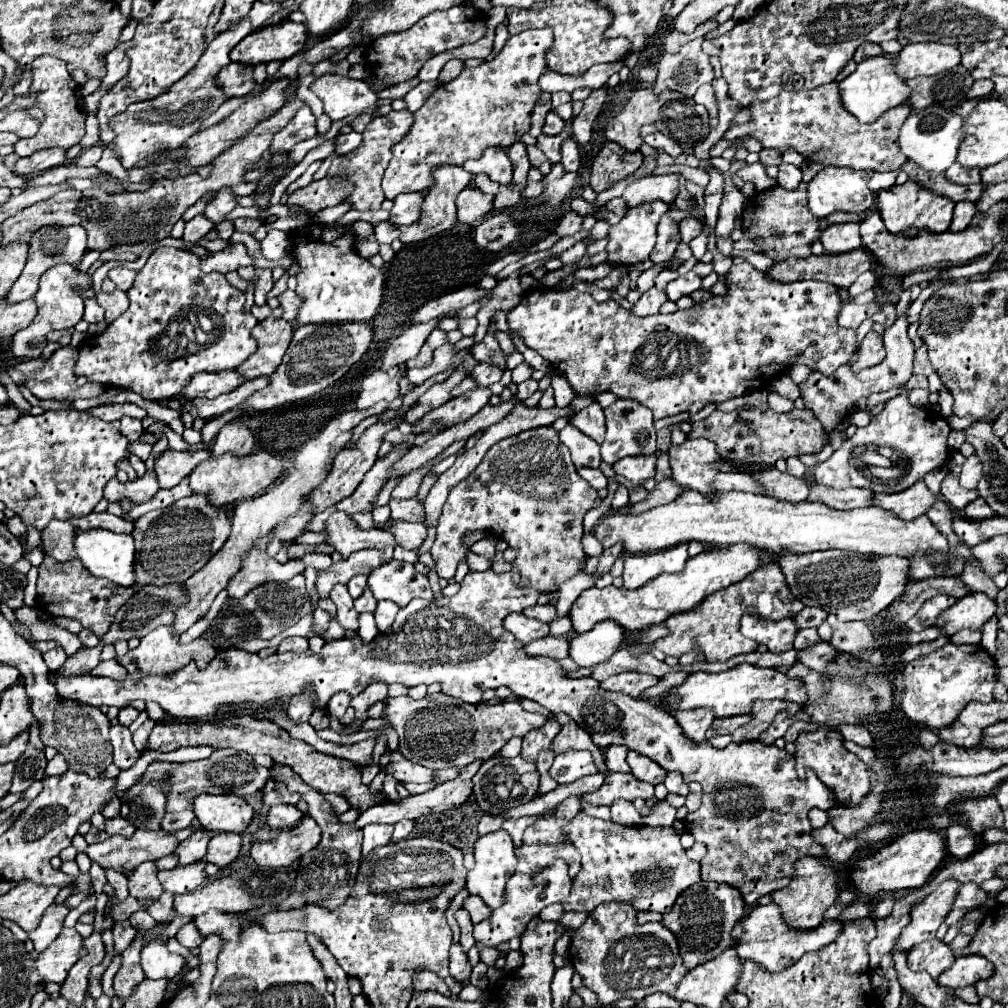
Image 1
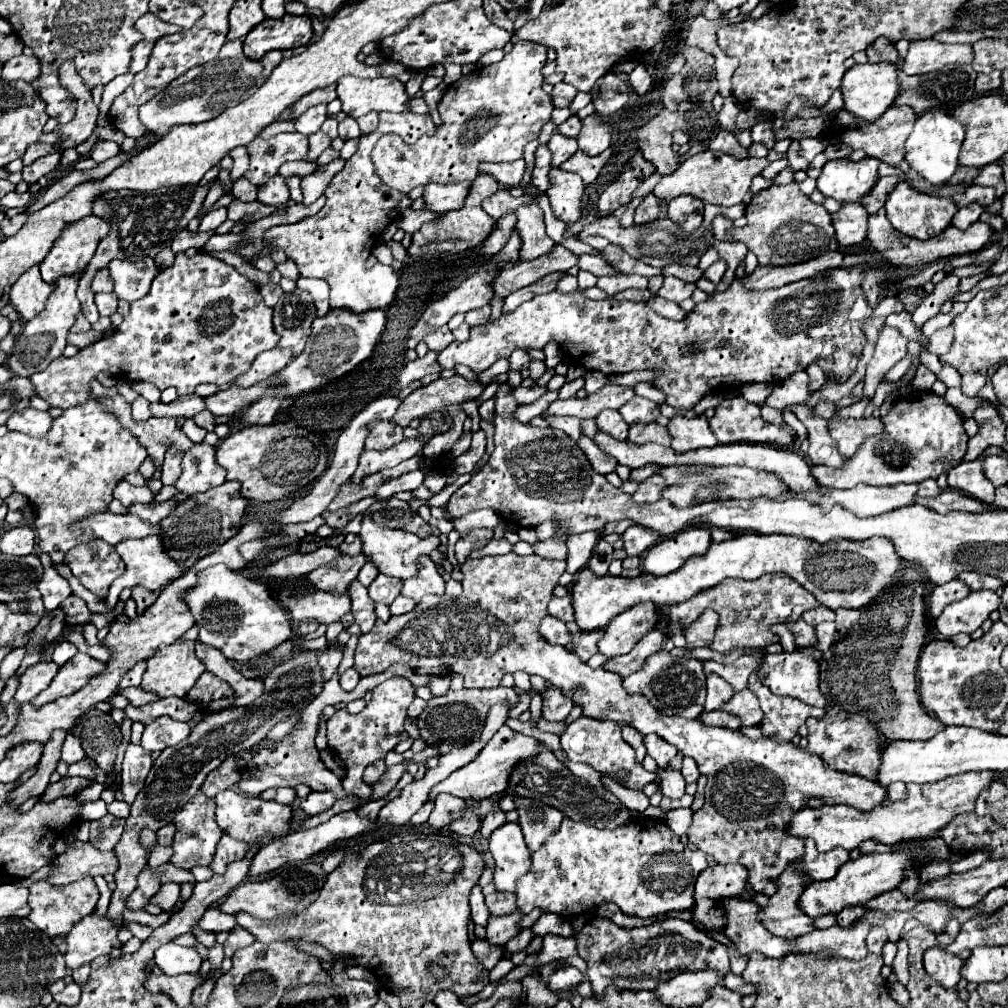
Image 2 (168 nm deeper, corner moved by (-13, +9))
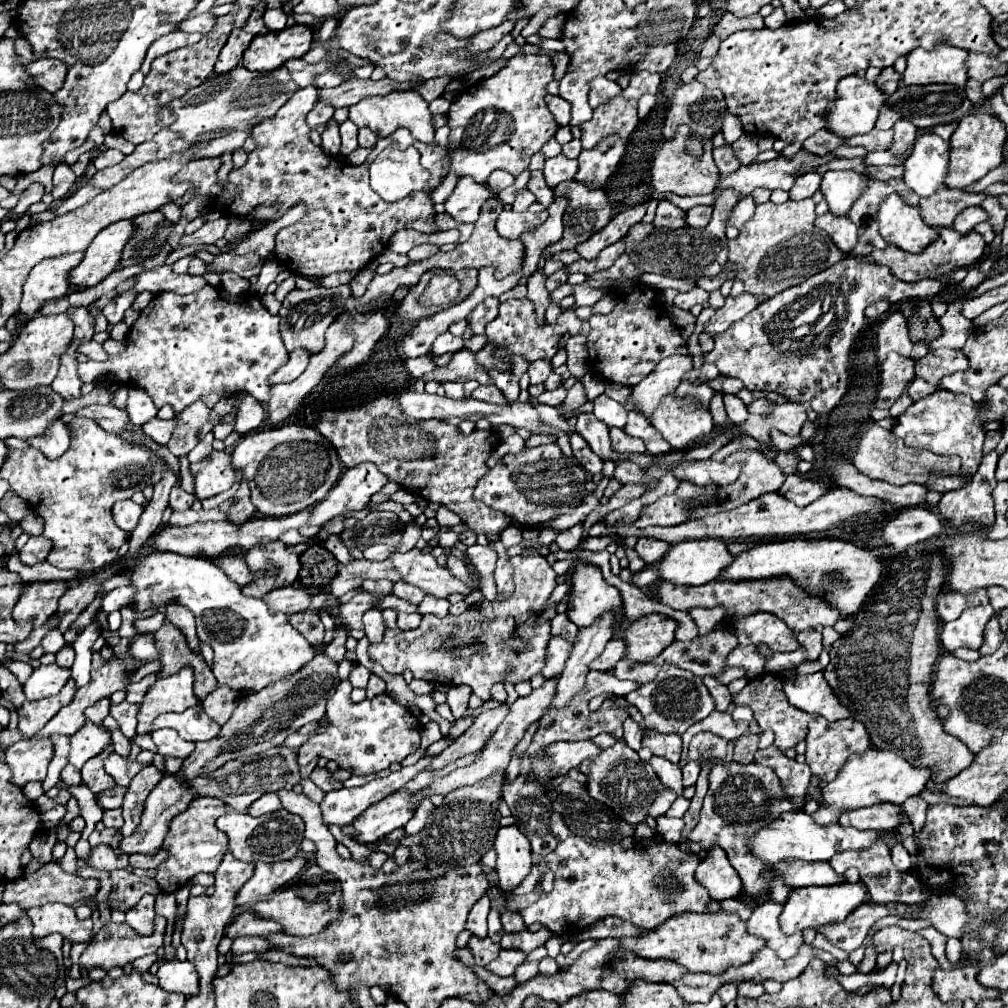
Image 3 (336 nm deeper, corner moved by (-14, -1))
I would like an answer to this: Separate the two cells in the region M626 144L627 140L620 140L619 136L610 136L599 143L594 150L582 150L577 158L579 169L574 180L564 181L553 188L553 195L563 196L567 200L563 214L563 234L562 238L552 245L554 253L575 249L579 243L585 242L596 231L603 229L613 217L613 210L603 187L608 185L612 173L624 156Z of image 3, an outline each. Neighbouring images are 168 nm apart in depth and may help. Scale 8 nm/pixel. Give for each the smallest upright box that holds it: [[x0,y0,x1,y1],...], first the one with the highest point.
[[574,136,627,187],[552,180,614,253]]

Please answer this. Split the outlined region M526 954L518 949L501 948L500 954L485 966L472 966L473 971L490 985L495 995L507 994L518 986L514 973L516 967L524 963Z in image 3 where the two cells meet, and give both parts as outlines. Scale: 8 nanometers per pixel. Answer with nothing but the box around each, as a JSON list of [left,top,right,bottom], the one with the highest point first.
[[485,948,526,977],[472,964,519,995]]

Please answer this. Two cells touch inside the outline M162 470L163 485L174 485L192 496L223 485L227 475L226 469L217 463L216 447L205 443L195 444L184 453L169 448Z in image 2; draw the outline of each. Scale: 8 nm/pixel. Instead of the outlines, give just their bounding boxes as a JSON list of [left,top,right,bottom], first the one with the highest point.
[[176,443,226,494],[161,447,184,486]]

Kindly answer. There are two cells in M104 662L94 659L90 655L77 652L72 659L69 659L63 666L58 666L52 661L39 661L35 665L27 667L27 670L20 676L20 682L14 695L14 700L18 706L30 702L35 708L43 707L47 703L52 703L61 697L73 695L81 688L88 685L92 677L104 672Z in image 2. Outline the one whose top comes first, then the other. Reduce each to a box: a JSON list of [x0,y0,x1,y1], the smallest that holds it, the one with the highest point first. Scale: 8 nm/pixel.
[[30,652,104,708],[14,660,61,706]]

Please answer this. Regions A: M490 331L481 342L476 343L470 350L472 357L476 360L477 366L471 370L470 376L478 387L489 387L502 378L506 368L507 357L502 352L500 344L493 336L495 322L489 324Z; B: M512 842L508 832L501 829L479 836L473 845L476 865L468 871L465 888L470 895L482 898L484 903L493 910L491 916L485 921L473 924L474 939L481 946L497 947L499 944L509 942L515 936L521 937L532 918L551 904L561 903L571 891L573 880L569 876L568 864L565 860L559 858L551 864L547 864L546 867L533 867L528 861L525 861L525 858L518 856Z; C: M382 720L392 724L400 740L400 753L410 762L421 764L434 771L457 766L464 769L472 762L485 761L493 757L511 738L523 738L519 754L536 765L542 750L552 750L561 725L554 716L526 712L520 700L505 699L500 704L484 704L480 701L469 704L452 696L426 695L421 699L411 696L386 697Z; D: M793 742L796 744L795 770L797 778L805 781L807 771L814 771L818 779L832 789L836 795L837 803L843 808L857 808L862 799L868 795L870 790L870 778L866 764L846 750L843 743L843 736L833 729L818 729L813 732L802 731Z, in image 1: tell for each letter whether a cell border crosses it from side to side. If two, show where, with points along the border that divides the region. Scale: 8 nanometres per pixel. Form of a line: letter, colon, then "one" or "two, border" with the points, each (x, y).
A: two, border (477, 363), (484, 361), (503, 369)
B: two, border (518, 856), (514, 872), (504, 887), (503, 901), (493, 911)
C: two, border (550, 716), (547, 722), (526, 733), (523, 739)
D: one

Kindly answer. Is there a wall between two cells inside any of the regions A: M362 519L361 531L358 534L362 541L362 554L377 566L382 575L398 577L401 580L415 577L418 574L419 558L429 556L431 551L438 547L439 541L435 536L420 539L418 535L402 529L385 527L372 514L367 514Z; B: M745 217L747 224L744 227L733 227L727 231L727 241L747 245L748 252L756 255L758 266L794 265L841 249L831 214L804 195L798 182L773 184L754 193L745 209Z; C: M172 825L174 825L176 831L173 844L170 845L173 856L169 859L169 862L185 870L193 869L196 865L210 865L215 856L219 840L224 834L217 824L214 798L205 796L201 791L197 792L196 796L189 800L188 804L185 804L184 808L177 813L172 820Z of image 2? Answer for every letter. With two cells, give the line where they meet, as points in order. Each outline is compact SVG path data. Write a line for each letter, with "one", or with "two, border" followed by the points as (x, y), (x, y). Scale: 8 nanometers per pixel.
A: one
B: one
C: one

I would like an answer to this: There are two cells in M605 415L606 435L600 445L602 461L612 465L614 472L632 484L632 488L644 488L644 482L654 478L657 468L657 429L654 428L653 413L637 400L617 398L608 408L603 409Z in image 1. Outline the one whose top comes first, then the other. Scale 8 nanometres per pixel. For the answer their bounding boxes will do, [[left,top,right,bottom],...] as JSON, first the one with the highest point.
[[600,398,658,465],[612,455,657,488]]

